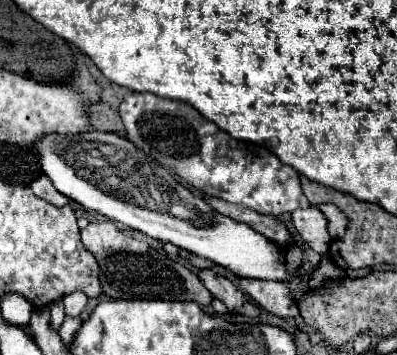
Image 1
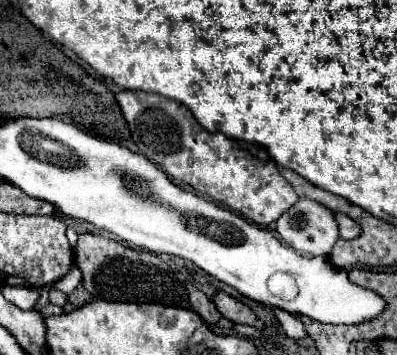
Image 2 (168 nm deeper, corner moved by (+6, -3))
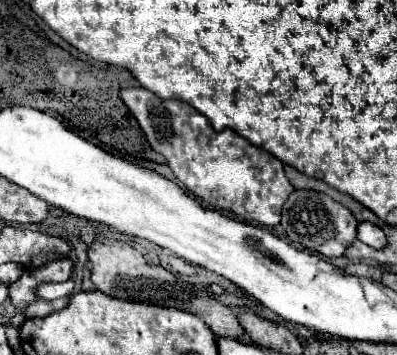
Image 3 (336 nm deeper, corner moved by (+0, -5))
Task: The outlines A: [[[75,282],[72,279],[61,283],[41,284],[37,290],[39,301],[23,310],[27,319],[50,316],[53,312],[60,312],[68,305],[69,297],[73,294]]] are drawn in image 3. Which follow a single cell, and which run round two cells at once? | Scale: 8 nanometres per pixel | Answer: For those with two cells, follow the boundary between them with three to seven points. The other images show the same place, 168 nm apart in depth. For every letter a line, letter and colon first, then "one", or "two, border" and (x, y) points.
A: two, border (68, 297), (53, 299), (39, 299)

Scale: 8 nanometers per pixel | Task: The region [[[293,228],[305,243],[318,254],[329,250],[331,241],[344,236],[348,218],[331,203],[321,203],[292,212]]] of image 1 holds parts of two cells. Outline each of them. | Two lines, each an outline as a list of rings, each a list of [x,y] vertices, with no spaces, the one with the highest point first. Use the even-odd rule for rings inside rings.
[[[331,203],[315,204],[327,219],[327,231],[330,240],[340,239],[344,236],[348,224],[348,218],[342,210]]]
[[[316,206],[292,212],[291,222],[301,240],[314,252],[322,254],[329,250],[331,240],[327,231],[327,219]]]

